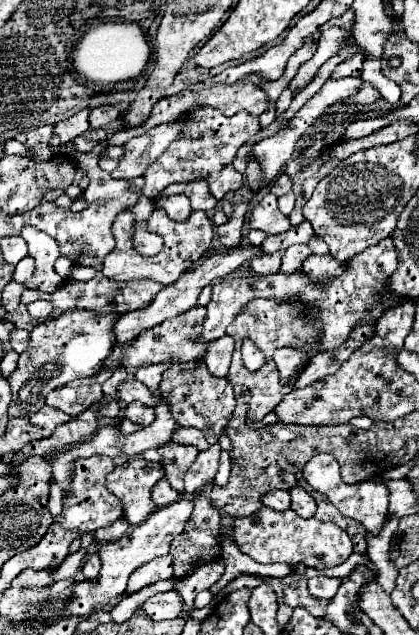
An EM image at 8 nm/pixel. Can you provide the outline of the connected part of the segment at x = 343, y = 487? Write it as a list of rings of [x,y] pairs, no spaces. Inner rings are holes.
[[[367,479],[361,483],[339,483],[327,493],[327,499],[345,517],[359,521],[371,535],[379,535],[389,511],[389,489],[381,479]]]

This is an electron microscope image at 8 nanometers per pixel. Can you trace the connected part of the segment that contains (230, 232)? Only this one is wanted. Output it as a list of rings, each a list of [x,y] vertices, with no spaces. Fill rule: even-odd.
[[[247,201],[237,203],[231,219],[217,229],[217,239],[219,239],[219,243],[223,243],[227,249],[235,249],[235,247],[239,247],[241,241],[243,241],[243,231],[241,231],[241,227],[243,227],[245,211],[247,211]]]

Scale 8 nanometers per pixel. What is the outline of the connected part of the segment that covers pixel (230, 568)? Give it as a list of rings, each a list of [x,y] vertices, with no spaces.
[[[229,537],[223,539],[223,553],[221,553],[221,559],[225,563],[225,573],[223,577],[211,587],[211,593],[217,593],[221,587],[225,587],[231,579],[243,575],[243,573],[255,573],[255,575],[261,575],[261,577],[281,577],[281,575],[287,575],[287,571],[291,569],[291,565],[279,565],[279,563],[271,563],[271,565],[261,565],[261,563],[255,563],[249,555],[241,553],[237,543]]]

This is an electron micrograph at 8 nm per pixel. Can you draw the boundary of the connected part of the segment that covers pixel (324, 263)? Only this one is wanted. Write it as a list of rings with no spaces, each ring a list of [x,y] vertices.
[[[309,255],[301,267],[301,271],[313,275],[313,281],[319,281],[319,277],[337,277],[341,275],[341,269],[345,269],[345,265],[333,261],[331,255]]]

